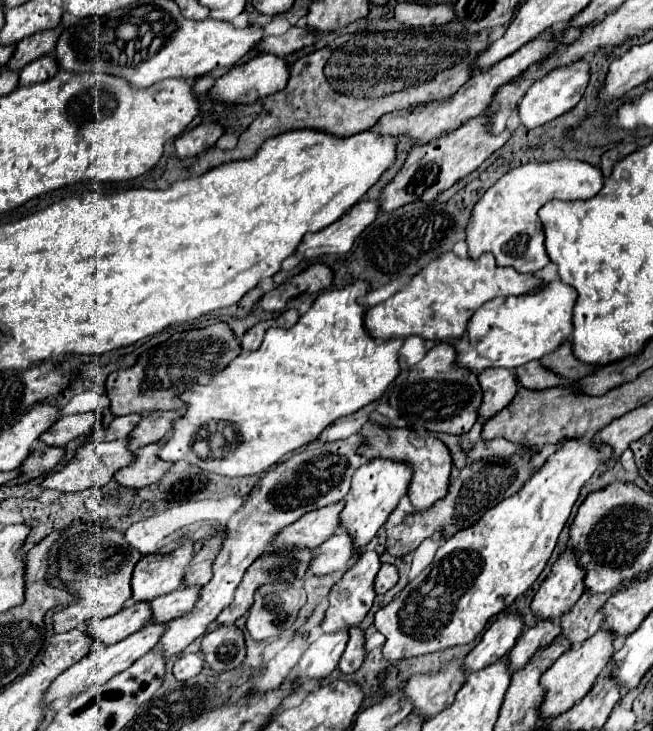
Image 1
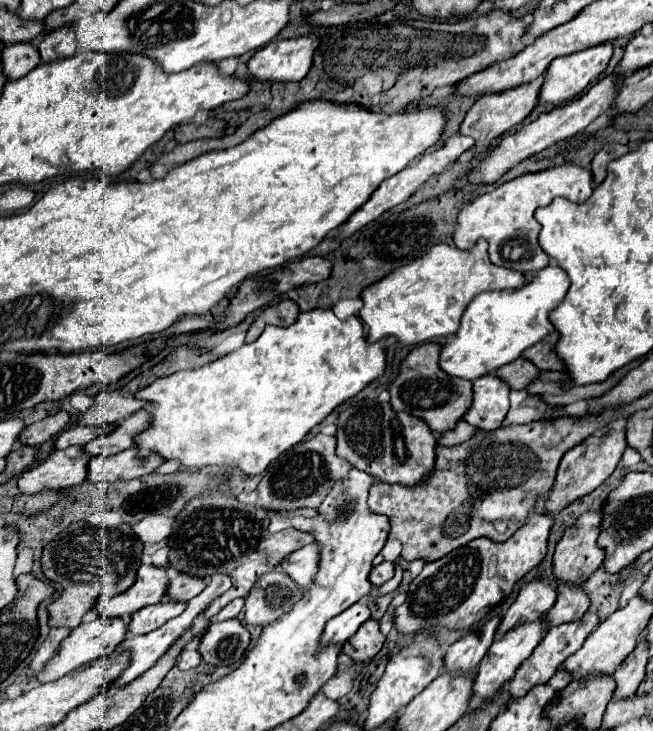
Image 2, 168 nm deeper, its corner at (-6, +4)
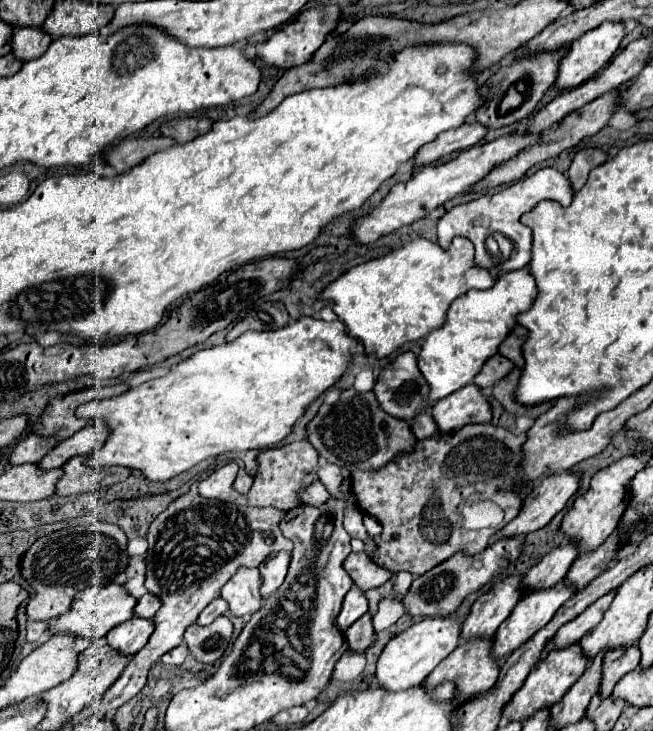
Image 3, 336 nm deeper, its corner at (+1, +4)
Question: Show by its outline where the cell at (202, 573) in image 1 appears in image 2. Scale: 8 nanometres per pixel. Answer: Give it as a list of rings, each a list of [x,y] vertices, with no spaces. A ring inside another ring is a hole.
[[[169,572],[169,584],[167,584],[167,592],[165,592],[163,600],[189,602],[193,596],[197,596],[197,592],[201,592],[201,588],[205,588],[205,584],[207,582],[201,578]]]

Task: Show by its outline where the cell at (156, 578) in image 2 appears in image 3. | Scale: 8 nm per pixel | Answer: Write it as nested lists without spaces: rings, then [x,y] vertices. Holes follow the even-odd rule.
[[[108,584],[108,586],[102,586],[102,588],[86,588],[86,590],[76,594],[70,612],[58,616],[48,626],[48,634],[68,632],[68,634],[74,634],[76,638],[106,636],[114,626],[118,626],[120,622],[132,618],[134,604],[138,604],[138,600],[124,588],[124,584]]]

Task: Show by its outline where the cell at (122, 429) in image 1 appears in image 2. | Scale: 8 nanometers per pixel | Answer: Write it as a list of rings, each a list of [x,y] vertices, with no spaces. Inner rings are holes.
[[[115,424],[113,426],[101,426],[101,428],[89,428],[89,426],[73,426],[73,428],[67,428],[61,434],[57,434],[57,438],[55,438],[55,450],[63,450],[67,446],[83,446],[89,440],[97,438],[99,434],[111,432],[113,428],[115,428]]]

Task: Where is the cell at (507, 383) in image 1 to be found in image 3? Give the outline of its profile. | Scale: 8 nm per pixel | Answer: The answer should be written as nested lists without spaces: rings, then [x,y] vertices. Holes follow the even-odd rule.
[[[468,384],[454,392],[454,396],[438,400],[432,416],[440,432],[454,432],[464,424],[488,424],[492,420],[492,406],[476,384]]]

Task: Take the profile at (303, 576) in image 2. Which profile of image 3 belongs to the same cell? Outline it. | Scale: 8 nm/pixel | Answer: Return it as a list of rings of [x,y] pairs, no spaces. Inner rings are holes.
[[[278,552],[274,556],[270,556],[264,566],[260,566],[260,574],[262,574],[262,596],[268,596],[272,592],[276,592],[282,586],[282,580],[286,578],[286,568],[290,566],[290,552]]]

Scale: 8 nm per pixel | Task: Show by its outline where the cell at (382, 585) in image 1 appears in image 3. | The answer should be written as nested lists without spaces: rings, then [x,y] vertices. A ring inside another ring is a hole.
[[[360,552],[360,554],[350,554],[344,562],[344,568],[346,572],[350,574],[350,578],[354,580],[356,586],[360,586],[364,592],[370,590],[370,588],[378,588],[382,586],[384,582],[390,580],[390,572],[378,564],[374,564],[366,552]]]

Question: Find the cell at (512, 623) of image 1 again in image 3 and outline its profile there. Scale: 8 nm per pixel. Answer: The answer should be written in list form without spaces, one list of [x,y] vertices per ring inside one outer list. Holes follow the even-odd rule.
[[[566,544],[566,546],[552,550],[536,566],[528,570],[528,574],[522,578],[522,584],[526,586],[528,592],[546,590],[546,588],[556,586],[566,576],[576,556],[578,556],[578,550],[574,544]]]

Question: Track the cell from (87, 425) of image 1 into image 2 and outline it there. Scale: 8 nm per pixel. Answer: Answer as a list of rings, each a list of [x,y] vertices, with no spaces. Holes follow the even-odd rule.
[[[67,412],[49,414],[47,418],[25,426],[23,432],[19,434],[19,442],[27,444],[27,446],[39,446],[45,440],[57,436],[57,432],[61,432],[67,426],[67,422],[69,422],[69,414]]]

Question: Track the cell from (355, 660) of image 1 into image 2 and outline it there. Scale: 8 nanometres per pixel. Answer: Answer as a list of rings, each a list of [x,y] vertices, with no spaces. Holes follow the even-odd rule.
[[[367,620],[361,628],[343,644],[343,652],[355,662],[371,660],[383,646],[385,636],[379,632],[379,620]]]

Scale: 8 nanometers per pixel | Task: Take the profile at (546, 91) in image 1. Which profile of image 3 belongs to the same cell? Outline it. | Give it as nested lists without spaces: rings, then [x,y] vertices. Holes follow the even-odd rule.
[[[604,22],[602,26],[590,30],[582,38],[574,40],[574,44],[570,44],[568,52],[562,56],[562,60],[558,64],[558,76],[556,76],[556,82],[554,82],[552,88],[556,88],[556,90],[570,90],[570,88],[578,88],[586,80],[590,80],[600,68],[604,68],[608,64],[608,60],[618,50],[622,38],[624,38],[624,24]]]

